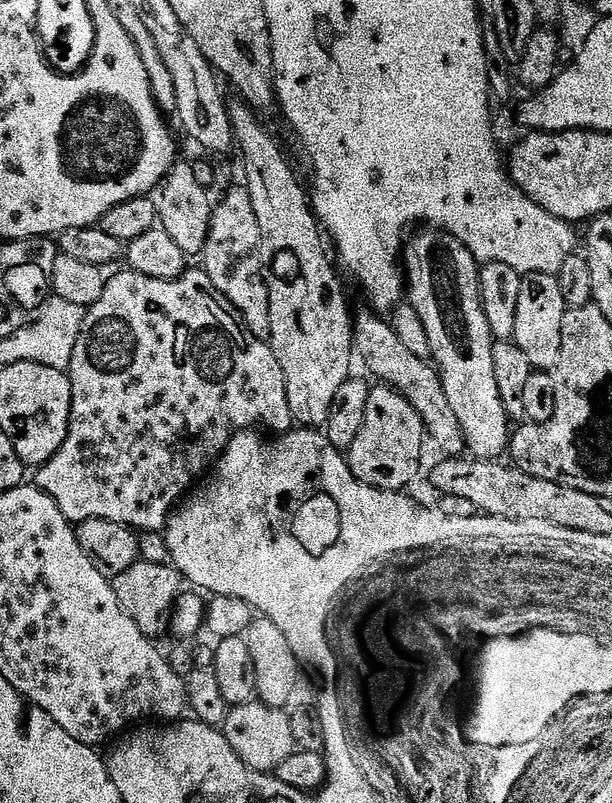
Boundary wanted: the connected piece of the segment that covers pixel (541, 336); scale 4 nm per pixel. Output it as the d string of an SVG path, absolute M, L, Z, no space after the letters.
M527 272L521 275L512 304L514 316L512 340L524 352L533 369L553 369L560 358L560 342L563 316L567 312L568 303L564 298L562 288L558 282L559 277L553 273Z

